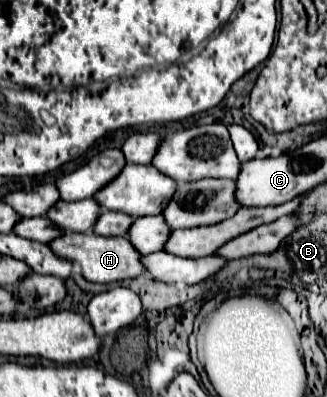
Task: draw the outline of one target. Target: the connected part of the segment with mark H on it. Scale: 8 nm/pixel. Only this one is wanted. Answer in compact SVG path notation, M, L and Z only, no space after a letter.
M67 233L63 239L55 239L55 243L49 245L51 249L59 251L61 257L79 263L83 277L93 283L113 283L145 273L145 265L141 261L143 255L133 247L127 237L103 237L99 233Z

